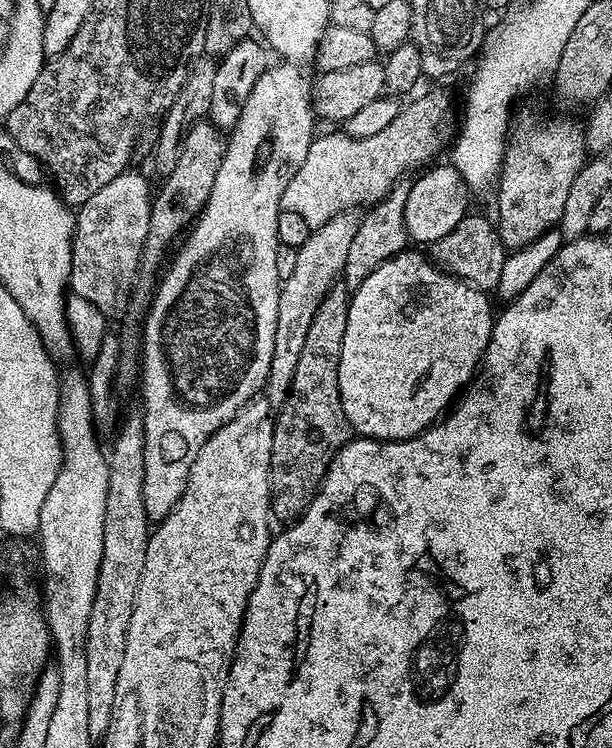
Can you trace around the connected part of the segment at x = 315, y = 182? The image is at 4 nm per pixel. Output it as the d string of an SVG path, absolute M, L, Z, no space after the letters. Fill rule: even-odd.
M432 92L418 97L413 104L405 103L398 118L370 138L352 138L340 130L329 136L317 135L306 162L298 166L282 194L282 208L294 210L314 229L330 222L339 212L359 209L359 204L377 204L403 177L403 172L415 173L431 165L453 136L452 108L444 92Z

